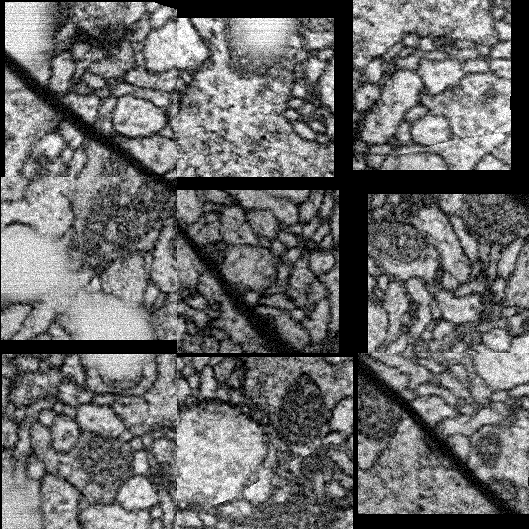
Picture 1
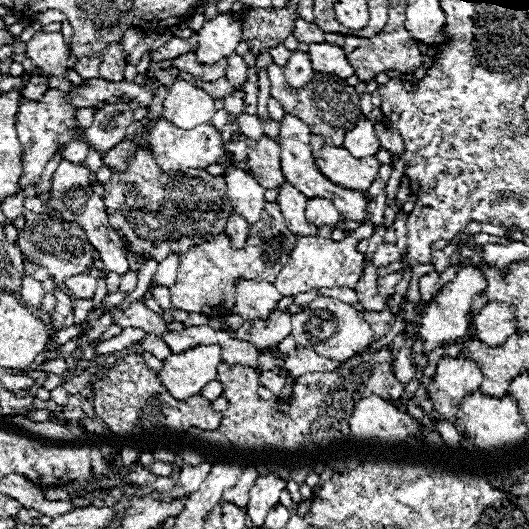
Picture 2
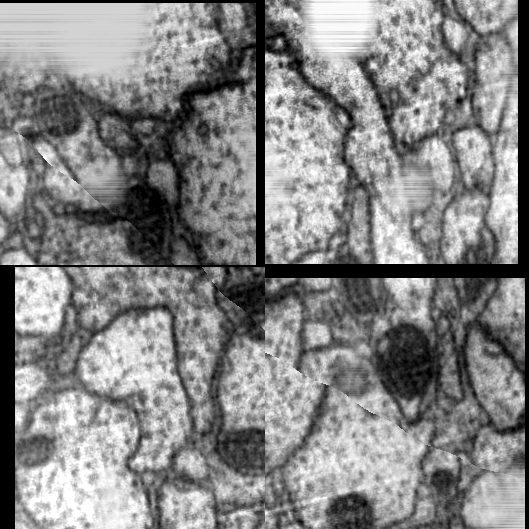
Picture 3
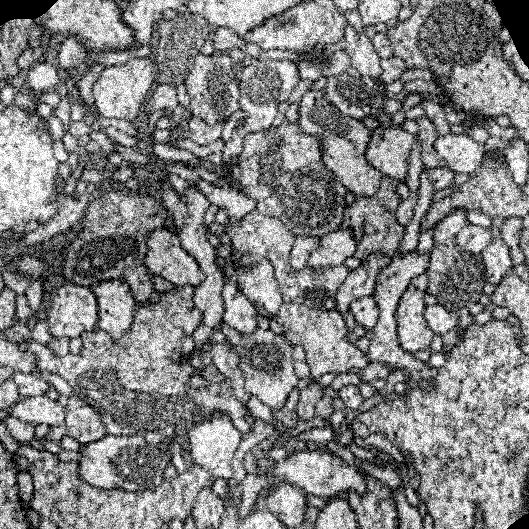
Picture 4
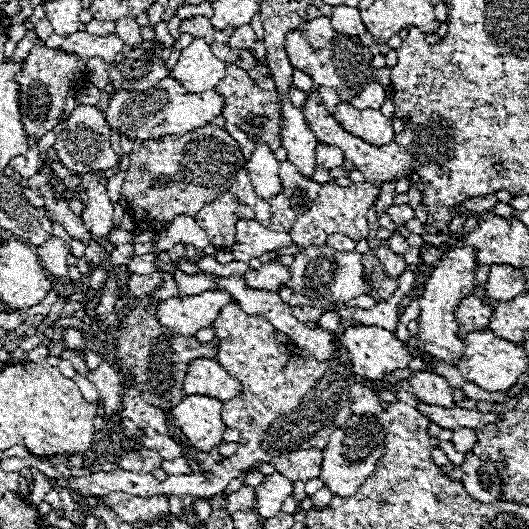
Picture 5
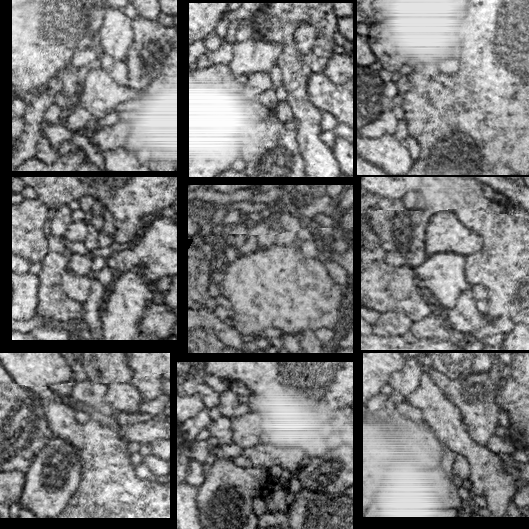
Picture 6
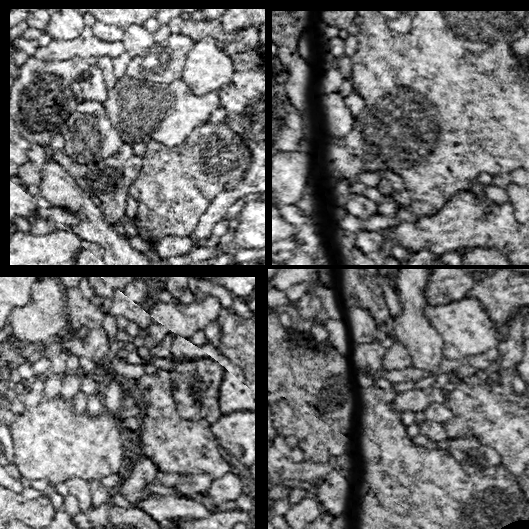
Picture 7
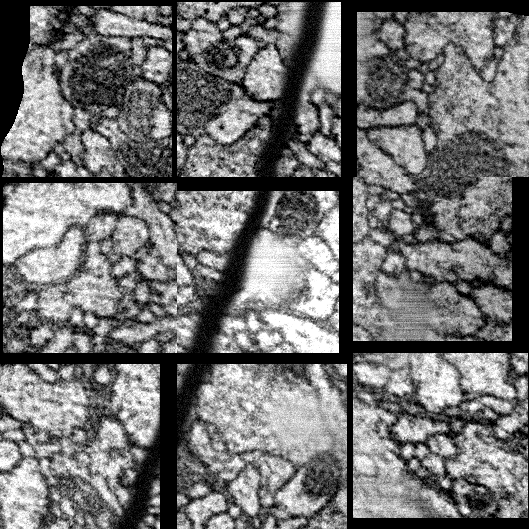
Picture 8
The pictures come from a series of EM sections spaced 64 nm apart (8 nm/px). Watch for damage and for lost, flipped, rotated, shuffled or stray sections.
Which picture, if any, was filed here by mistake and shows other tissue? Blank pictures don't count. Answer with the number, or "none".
3

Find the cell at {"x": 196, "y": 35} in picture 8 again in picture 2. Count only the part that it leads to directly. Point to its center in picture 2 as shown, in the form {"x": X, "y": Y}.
{"x": 112, "y": 64}

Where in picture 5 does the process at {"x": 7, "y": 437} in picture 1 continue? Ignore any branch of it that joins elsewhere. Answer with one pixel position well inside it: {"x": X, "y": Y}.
{"x": 243, "y": 38}

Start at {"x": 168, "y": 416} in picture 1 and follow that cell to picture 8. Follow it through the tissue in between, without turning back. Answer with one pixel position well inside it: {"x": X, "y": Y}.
{"x": 466, "y": 19}

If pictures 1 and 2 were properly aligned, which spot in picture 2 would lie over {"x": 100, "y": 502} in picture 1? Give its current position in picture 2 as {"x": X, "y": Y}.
{"x": 332, "y": 145}

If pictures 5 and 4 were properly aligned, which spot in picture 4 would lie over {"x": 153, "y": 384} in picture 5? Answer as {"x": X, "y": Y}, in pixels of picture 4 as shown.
{"x": 85, "y": 253}

